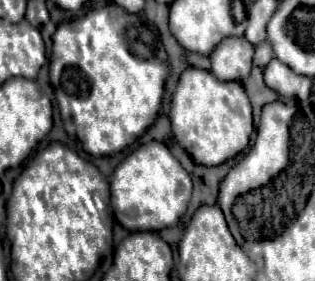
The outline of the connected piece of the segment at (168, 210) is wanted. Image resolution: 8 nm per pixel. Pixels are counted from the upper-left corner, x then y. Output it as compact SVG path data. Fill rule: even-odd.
M149 142L131 152L111 176L111 208L121 226L127 230L159 232L179 222L191 198L193 182L187 170L169 152L163 142Z

